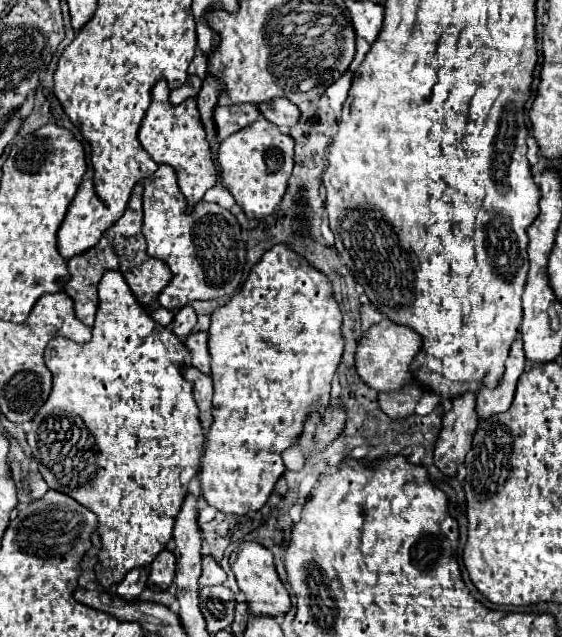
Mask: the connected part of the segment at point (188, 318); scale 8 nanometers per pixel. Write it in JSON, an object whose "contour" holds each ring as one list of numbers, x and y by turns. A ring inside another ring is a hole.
{"contour":[[187,305,187,307,183,307,183,309,179,309,179,311,175,313,171,331,173,331,179,339,185,339,189,333,193,333,195,323,197,323,197,315,195,315,193,307]]}

